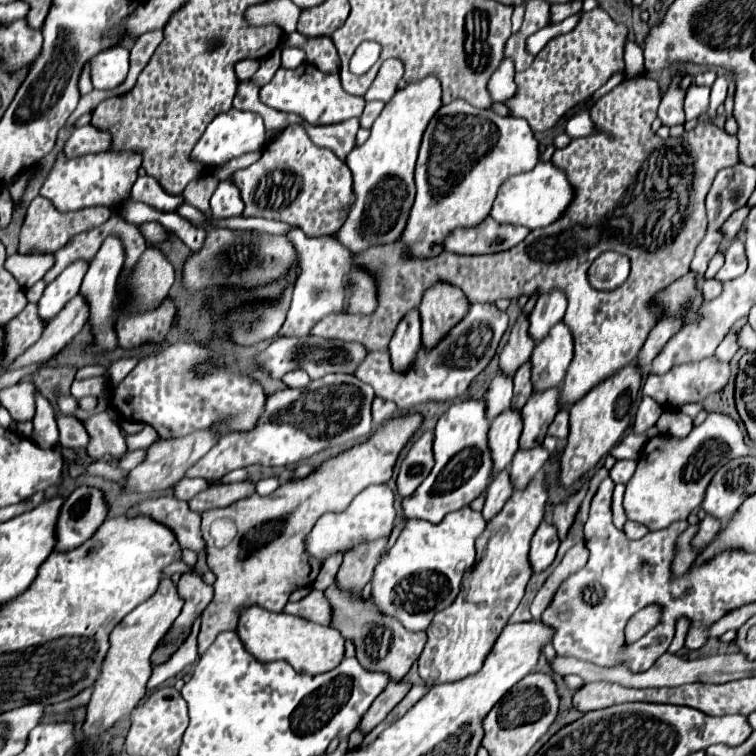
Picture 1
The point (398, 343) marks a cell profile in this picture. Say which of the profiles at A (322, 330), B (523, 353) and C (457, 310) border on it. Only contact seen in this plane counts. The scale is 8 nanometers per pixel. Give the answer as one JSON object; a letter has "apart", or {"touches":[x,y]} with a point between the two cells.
{"A":{"touches":[398,324]},"B":"apart","C":{"touches":[420,327]}}

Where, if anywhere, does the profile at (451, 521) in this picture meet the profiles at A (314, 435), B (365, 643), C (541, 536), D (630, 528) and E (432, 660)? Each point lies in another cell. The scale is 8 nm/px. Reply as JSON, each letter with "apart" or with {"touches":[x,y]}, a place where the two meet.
{"A":"apart","B":{"touches":[394,618]},"C":"apart","D":"apart","E":{"touches":[462,578]}}

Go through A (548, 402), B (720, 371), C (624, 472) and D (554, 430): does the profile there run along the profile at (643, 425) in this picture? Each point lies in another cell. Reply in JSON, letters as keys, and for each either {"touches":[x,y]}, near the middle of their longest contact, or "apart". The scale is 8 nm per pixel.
{"A":"apart","B":{"touches":[655,400]},"C":"apart","D":"apart"}

